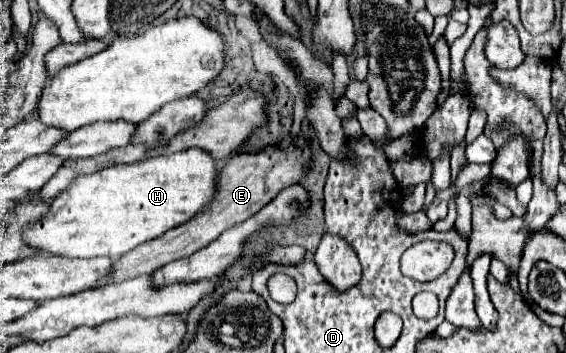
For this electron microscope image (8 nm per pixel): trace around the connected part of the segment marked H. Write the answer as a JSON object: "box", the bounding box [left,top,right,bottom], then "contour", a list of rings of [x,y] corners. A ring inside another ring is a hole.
{"box":[22,149,216,259],"contour":[[[188,149],[168,157],[150,157],[128,165],[112,165],[92,175],[76,177],[60,195],[50,201],[48,213],[42,219],[22,227],[22,239],[26,245],[40,253],[58,257],[110,257],[118,259],[132,251],[140,243],[160,237],[174,225],[188,221],[200,209],[204,209],[216,193],[216,161],[202,153],[202,149]]]}

